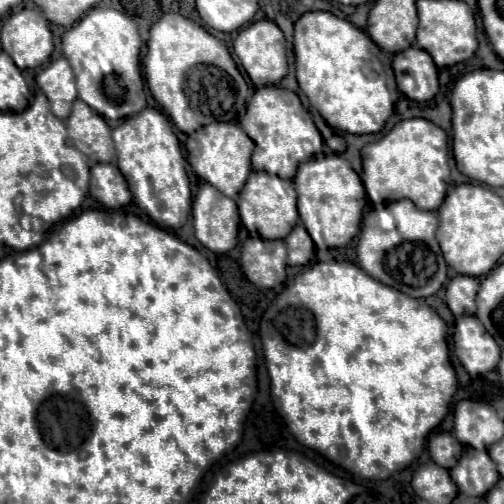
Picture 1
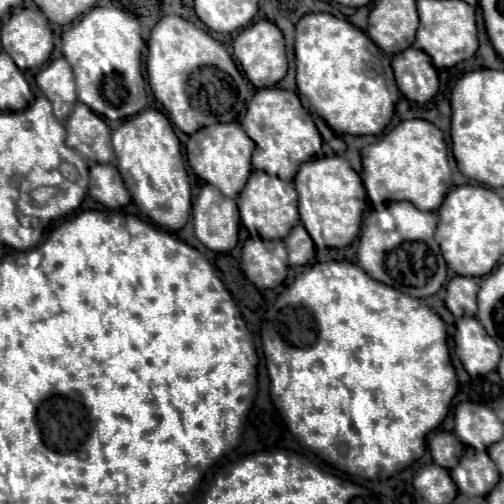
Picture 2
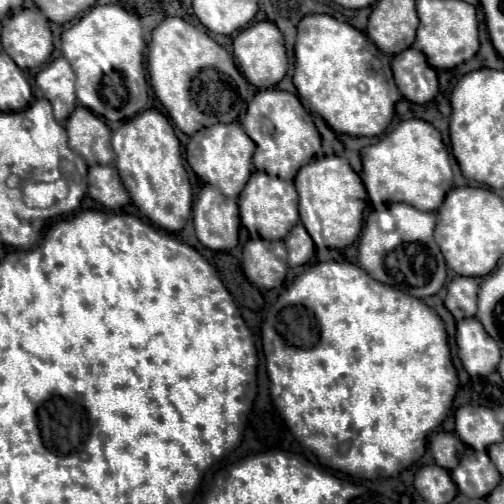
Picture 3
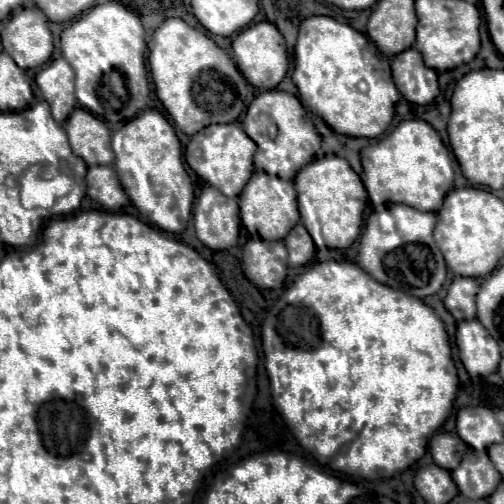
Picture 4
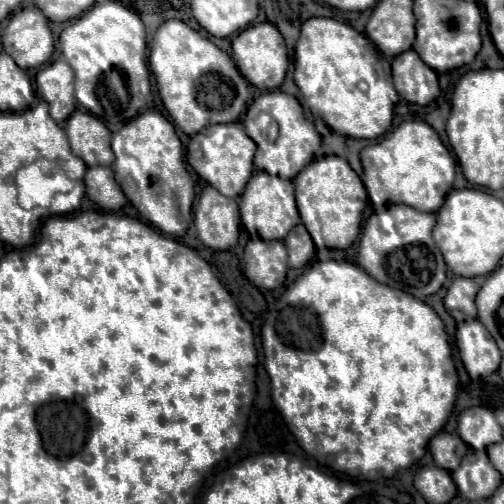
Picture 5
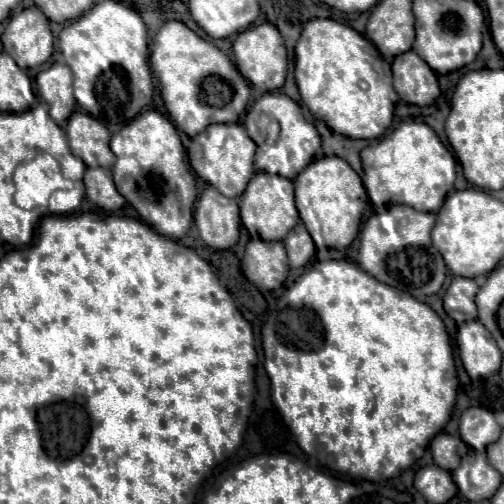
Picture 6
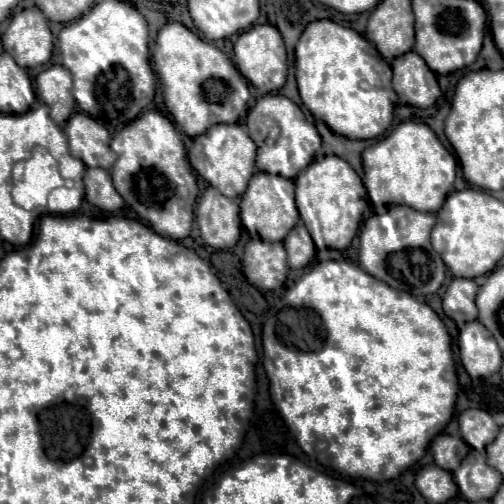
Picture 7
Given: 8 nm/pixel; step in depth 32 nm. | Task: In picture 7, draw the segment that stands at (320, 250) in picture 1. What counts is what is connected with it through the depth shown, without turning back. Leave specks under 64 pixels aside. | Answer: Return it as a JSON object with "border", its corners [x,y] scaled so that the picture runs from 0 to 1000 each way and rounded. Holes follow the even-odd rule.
{"border":[[[645,310],[629,313],[591,345],[587,361],[587,409],[627,488],[627,512],[635,518],[635,494],[685,496],[702,476],[722,413],[730,409],[730,385],[714,349],[698,329],[671,313]]]}

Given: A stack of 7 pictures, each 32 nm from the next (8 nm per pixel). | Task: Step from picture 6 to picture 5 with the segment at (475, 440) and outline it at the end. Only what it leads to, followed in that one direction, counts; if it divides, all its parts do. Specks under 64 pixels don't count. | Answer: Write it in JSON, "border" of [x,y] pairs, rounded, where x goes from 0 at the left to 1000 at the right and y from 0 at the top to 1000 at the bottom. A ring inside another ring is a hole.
{"border":[[[940,806],[913,817],[909,865],[940,893],[960,893],[968,881],[984,881],[984,873],[992,873],[996,845],[984,837],[976,813]]]}

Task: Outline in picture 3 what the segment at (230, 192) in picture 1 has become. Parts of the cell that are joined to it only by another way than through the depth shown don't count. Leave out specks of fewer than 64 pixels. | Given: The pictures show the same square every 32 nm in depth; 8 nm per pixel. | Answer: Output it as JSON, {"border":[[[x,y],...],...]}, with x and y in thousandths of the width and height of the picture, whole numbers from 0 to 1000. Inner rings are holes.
{"border":[[[472,242],[460,246],[425,246],[417,254],[401,254],[389,262],[369,286],[369,313],[377,333],[413,365],[429,369],[444,389],[472,393],[484,365],[500,345],[500,306],[508,286],[500,286],[496,270],[480,258]]]}

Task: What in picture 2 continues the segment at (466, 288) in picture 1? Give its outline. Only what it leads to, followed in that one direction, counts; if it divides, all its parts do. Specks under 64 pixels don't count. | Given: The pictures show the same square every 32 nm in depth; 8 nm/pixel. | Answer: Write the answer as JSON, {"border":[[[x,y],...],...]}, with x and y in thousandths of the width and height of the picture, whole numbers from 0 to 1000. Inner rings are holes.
{"border":[[[901,548],[885,571],[885,607],[905,627],[940,627],[944,623],[944,579],[948,556],[929,548]]]}

